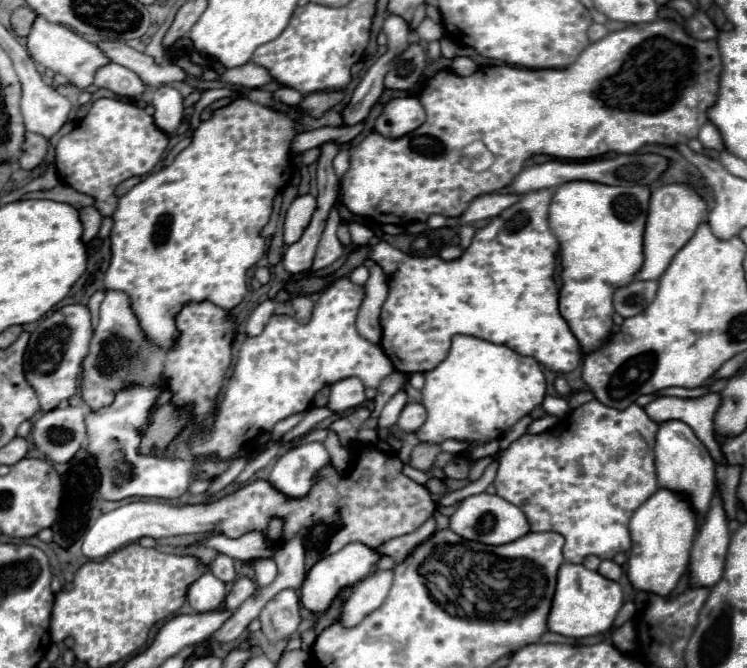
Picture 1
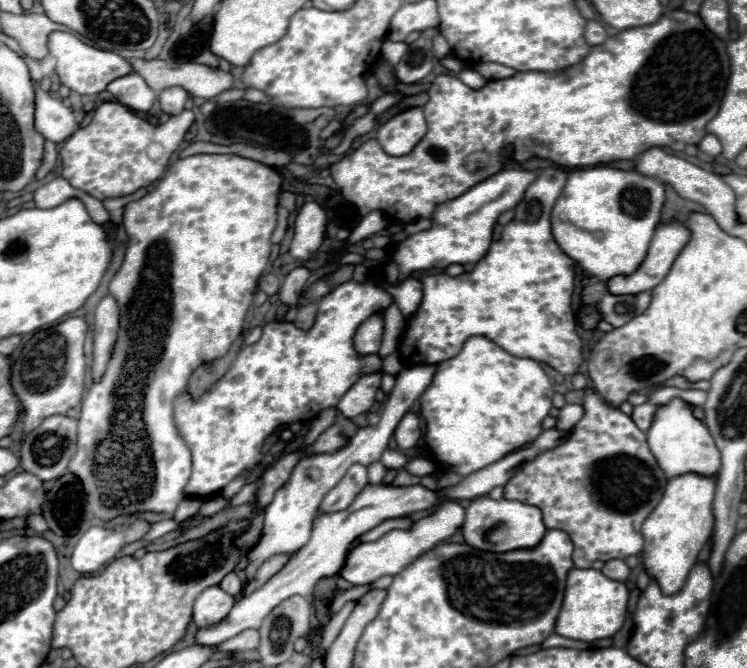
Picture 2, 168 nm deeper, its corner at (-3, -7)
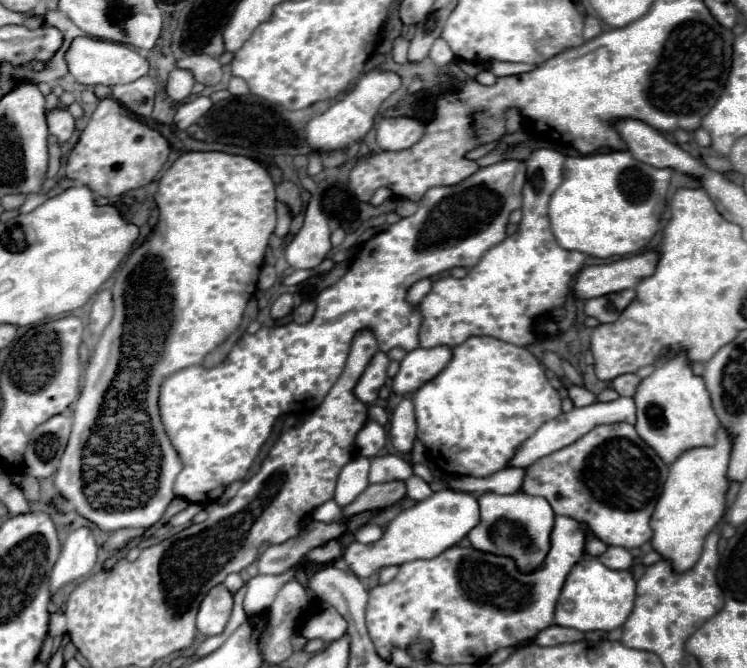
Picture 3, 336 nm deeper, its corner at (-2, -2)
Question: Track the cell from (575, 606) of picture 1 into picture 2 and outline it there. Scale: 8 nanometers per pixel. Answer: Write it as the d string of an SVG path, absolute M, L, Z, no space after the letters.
M572 569L568 573L564 603L556 621L556 633L580 641L596 641L612 637L624 623L628 611L628 587L620 581L608 579L596 569Z

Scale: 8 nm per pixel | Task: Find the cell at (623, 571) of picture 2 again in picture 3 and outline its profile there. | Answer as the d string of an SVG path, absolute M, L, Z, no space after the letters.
M609 546L607 552L599 556L599 560L611 570L629 570L633 566L631 554L625 548L617 548L617 546Z

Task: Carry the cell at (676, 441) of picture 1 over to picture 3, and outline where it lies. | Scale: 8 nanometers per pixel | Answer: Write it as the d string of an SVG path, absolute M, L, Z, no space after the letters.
M683 356L677 358L663 358L663 362L655 364L655 372L641 380L637 394L635 394L635 404L637 404L637 424L635 430L637 434L659 454L659 458L665 464L673 464L683 452L691 448L701 448L701 446L715 446L717 442L717 430L719 430L719 420L715 418L715 412L711 410L711 398L707 394L707 388L703 386L703 378L695 376L689 368L689 360Z

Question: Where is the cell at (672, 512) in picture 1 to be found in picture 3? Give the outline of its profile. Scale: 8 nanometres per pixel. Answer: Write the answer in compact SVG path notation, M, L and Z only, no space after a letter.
M721 428L715 446L687 450L687 454L681 454L669 468L669 478L651 516L651 546L663 560L671 562L671 570L675 574L687 572L699 560L707 534L723 516L725 492L729 490L729 480L725 476L729 454L731 440Z

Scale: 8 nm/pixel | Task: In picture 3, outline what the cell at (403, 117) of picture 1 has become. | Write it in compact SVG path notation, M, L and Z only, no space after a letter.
M407 116L383 118L377 124L377 144L383 150L411 148L423 136L423 122Z

